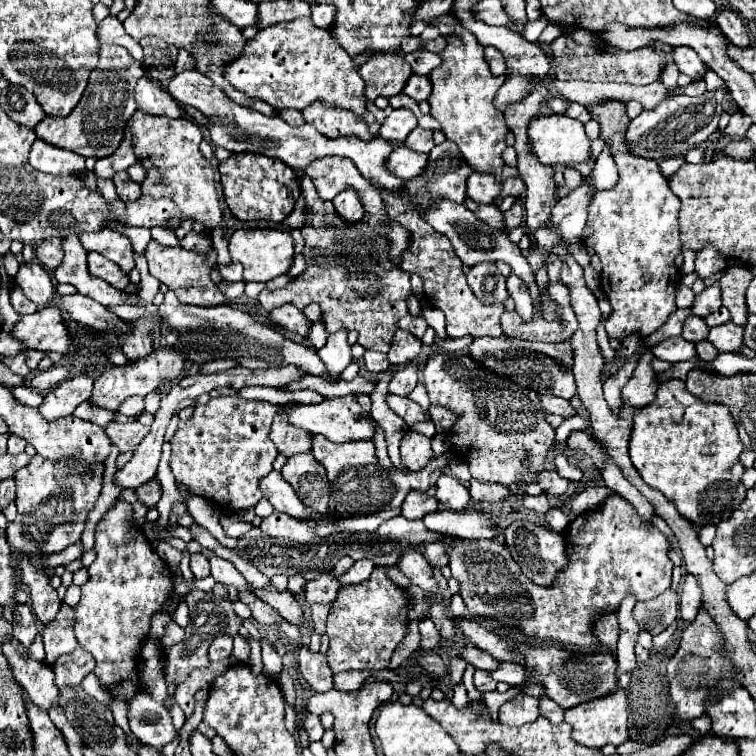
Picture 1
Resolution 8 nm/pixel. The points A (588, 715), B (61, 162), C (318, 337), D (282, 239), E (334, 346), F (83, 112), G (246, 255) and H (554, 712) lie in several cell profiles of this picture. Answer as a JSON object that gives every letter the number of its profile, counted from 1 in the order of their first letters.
{"A":1,"B":2,"C":3,"D":4,"E":5,"F":6,"G":4,"H":7}

